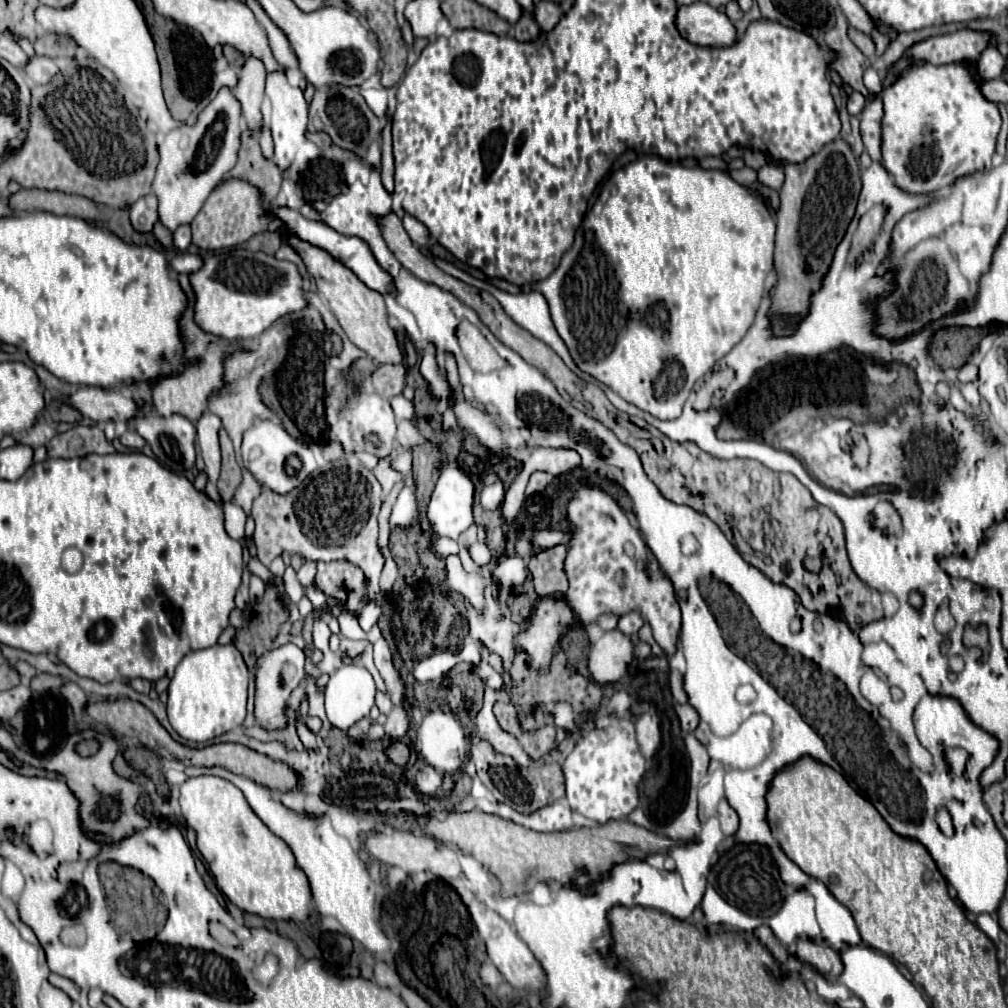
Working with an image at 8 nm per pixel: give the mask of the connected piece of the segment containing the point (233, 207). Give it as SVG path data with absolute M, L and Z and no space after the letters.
M229 179L209 195L205 207L201 207L192 221L192 243L205 251L217 251L245 243L255 233L261 233L261 219L257 219L257 211L261 211L259 191L243 179Z

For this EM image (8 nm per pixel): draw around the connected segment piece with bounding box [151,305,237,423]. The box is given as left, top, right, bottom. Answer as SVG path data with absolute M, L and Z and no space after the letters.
M189 305L189 309L185 311L185 319L181 319L181 327L185 327L185 339L189 339L189 343L193 343L193 351L189 351L189 355L193 355L193 359L197 359L197 367L193 367L193 371L185 371L185 375L181 375L181 379L165 379L165 383L161 383L161 387L151 387L151 389L153 389L153 407L159 415L163 415L163 417L183 415L195 423L207 411L211 393L225 387L223 361L237 349L237 345L235 345L235 341L221 339L213 333L205 333L197 325L191 309L193 309L193 305Z

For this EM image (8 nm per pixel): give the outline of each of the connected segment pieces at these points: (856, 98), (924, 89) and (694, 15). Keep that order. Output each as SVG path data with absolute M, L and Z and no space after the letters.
M853 91L849 95L849 101L847 101L847 111L851 115L859 115L863 111L863 107L865 107L865 97L859 91Z
M913 65L895 85L883 91L883 107L883 167L893 175L901 189L917 195L937 193L949 189L949 183L953 183L957 175L969 175L969 171L985 171L985 167L991 167L991 153L995 153L1001 115L997 105L981 95L979 79L967 65Z
M709 3L679 7L677 29L685 39L703 47L729 47L737 41L737 29L731 19Z

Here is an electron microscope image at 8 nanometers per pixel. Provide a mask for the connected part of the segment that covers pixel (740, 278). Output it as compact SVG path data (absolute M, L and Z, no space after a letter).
M645 155L645 157L641 157L641 159L637 159L637 161L631 161L629 165L625 165L625 167L621 167L621 169L617 169L617 171L613 171L607 179L605 179L605 185L603 185L603 189L601 189L601 193L599 193L599 197L597 197L597 201L595 201L595 205L591 207L591 211L589 211L589 215L583 219L583 223L581 223L581 233L583 233L583 245L577 245L577 239L575 239L575 245L563 255L563 259L561 259L561 263L559 263L559 267L557 267L557 271L553 273L553 275L549 275L545 281L541 281L539 283L539 291L543 293L543 297L547 299L547 303L549 303L549 309L551 309L551 317L553 317L553 323L555 323L555 329L557 329L557 333L561 335L561 339L565 341L565 345L567 345L567 349L569 349L569 353L571 353L571 357L573 357L573 361L577 363L577 367L581 369L581 371L585 371L585 373L589 373L591 377L595 377L597 381L601 381L601 383L605 383L609 389L613 389L617 395L621 395L625 401L629 401L629 403L633 403L633 405L637 405L639 409L643 409L643 411L647 411L647 413L651 413L653 417L657 417L657 419L675 419L677 415L681 415L681 409L683 409L683 403L685 403L685 399L687 399L687 395L689 395L689 391L693 389L693 385L695 385L695 381L697 379L701 379L723 355L727 355L741 339L743 339L743 335L747 333L747 329L751 327L751 323L753 323L753 319L755 319L755 313L757 313L757 307L759 307L759 303L761 303L761 299L763 299L763 293L765 293L765 279L767 279L767 273L773 269L773 245L775 245L775 219L773 219L773 215L769 213L769 209L767 209L767 205L765 205L765 201L755 193L755 191L751 191L749 187L743 187L743 185L739 185L737 181L733 181L731 177L729 177L729 173L725 173L725 171L713 171L713 169L699 169L699 167L683 167L683 165L673 165L673 163L669 163L669 161L663 161L663 159L659 159L659 157L651 157L651 155Z

